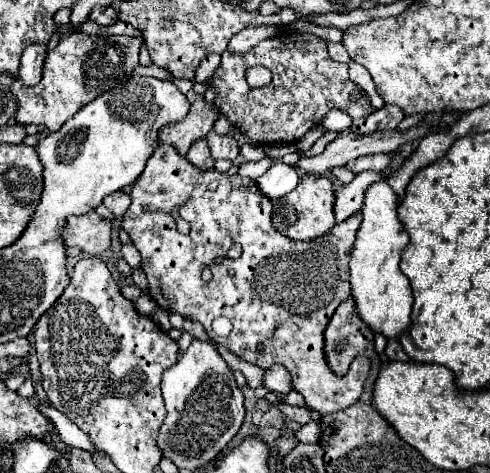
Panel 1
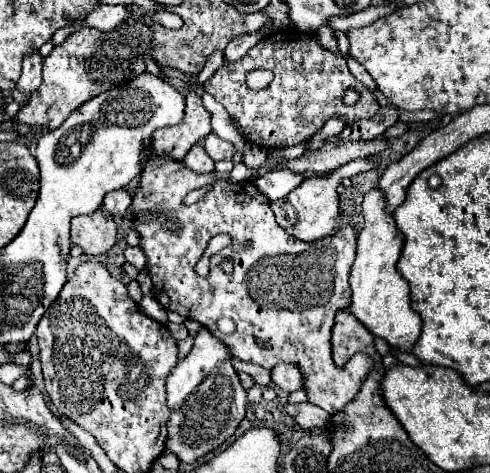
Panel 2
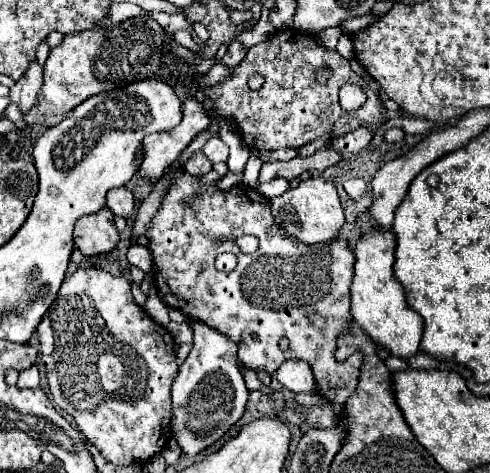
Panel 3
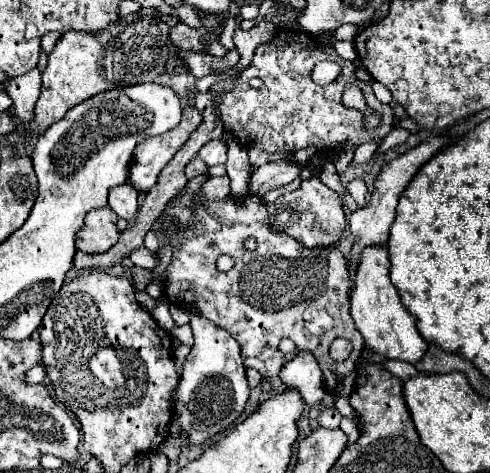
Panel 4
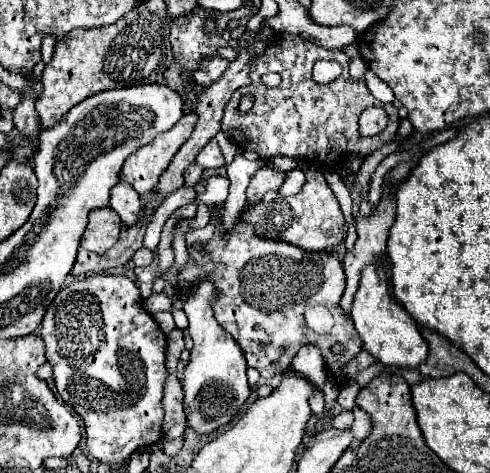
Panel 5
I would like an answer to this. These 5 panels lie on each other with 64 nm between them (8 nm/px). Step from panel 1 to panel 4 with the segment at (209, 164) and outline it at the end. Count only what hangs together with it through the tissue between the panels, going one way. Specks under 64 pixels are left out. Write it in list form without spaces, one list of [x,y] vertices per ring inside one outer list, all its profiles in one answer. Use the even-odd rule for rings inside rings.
[[[194,158],[188,166],[186,166],[186,178],[188,180],[192,180],[192,178],[196,178],[196,176],[200,176],[200,174],[206,174],[208,172],[208,166],[200,160],[200,158]]]

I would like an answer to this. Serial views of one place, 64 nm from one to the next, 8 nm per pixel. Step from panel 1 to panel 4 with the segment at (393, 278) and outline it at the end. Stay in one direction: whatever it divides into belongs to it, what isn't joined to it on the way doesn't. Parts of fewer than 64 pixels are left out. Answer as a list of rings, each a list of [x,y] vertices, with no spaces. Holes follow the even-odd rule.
[[[368,248],[364,250],[362,262],[356,272],[354,290],[350,294],[350,314],[354,318],[356,330],[362,334],[366,348],[376,354],[382,354],[388,360],[404,360],[416,364],[422,360],[428,344],[416,328],[416,318],[404,308],[400,296],[390,282],[390,260],[386,248]]]

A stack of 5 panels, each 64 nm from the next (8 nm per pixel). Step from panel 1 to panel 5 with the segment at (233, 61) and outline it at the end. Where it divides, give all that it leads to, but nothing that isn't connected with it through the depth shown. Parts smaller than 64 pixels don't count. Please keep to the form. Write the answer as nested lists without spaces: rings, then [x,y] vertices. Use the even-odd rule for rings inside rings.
[[[280,34],[276,44],[268,46],[250,68],[250,84],[234,90],[232,98],[224,108],[222,130],[242,150],[252,150],[260,158],[272,160],[276,156],[310,160],[322,172],[338,172],[352,156],[360,154],[368,158],[374,150],[392,142],[400,126],[398,108],[394,104],[382,104],[366,88],[364,80],[352,80],[348,72],[348,56],[342,50],[326,50],[310,44],[296,34]],[[316,60],[334,60],[342,66],[342,74],[330,84],[318,84],[312,80],[312,66]],[[266,72],[278,72],[282,76],[280,86],[266,88],[260,76]],[[244,94],[254,96],[252,110],[242,116],[238,114],[238,100]],[[368,106],[380,106],[388,112],[388,126],[384,132],[364,138],[358,132],[358,118]]]

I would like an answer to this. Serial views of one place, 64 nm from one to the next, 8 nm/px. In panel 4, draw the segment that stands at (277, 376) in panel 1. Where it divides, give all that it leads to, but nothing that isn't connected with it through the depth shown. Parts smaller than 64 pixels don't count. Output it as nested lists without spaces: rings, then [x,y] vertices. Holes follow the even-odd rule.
[[[300,352],[296,354],[280,372],[280,378],[286,386],[298,388],[300,394],[304,394],[304,400],[310,408],[320,410],[322,400],[326,396],[322,370],[312,358],[312,352]]]

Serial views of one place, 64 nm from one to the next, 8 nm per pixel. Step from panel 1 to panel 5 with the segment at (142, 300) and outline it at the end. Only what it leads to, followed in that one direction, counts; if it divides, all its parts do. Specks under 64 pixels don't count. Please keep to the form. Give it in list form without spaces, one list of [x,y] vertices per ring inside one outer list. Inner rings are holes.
[[[156,312],[154,314],[154,320],[158,322],[158,326],[160,326],[162,332],[172,332],[176,328],[174,326],[174,318],[172,318],[170,312]]]

